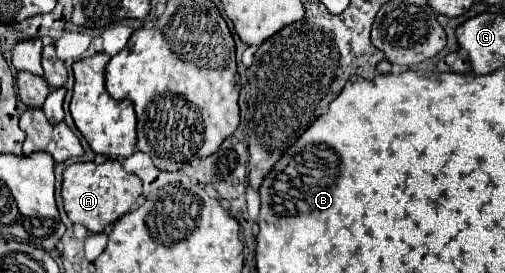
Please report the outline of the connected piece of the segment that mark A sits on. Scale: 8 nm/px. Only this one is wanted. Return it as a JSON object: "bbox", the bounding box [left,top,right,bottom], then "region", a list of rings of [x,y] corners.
{"bbox":[62,160,142,232],"region":[[[106,160],[104,164],[96,164],[96,162],[76,162],[70,164],[64,170],[64,182],[62,182],[62,198],[64,198],[64,208],[66,214],[72,222],[84,224],[90,232],[104,232],[106,226],[114,224],[118,218],[122,218],[124,214],[128,214],[134,206],[136,200],[142,194],[142,180],[136,174],[130,174],[124,170],[124,166],[118,160]]]}

